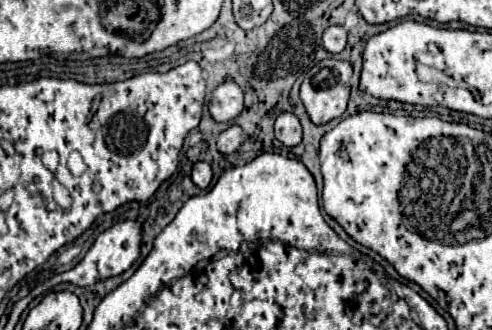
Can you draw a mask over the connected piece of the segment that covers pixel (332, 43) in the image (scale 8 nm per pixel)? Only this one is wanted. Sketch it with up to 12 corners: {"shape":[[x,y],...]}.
{"shape":[[328,26],[322,46],[330,54],[340,54],[348,32],[342,26]]}

